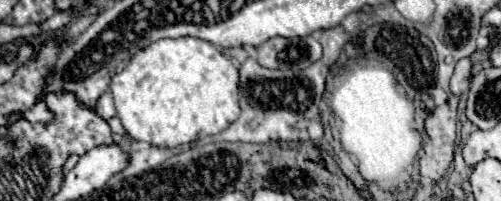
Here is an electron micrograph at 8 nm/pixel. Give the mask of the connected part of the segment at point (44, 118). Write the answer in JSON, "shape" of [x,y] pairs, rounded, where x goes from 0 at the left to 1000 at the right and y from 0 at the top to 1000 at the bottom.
{"shape":[[[76,502],[60,552],[52,552],[44,582],[52,582],[56,602],[84,602],[84,612],[96,612],[104,592],[104,562],[96,562],[88,502]]]}

